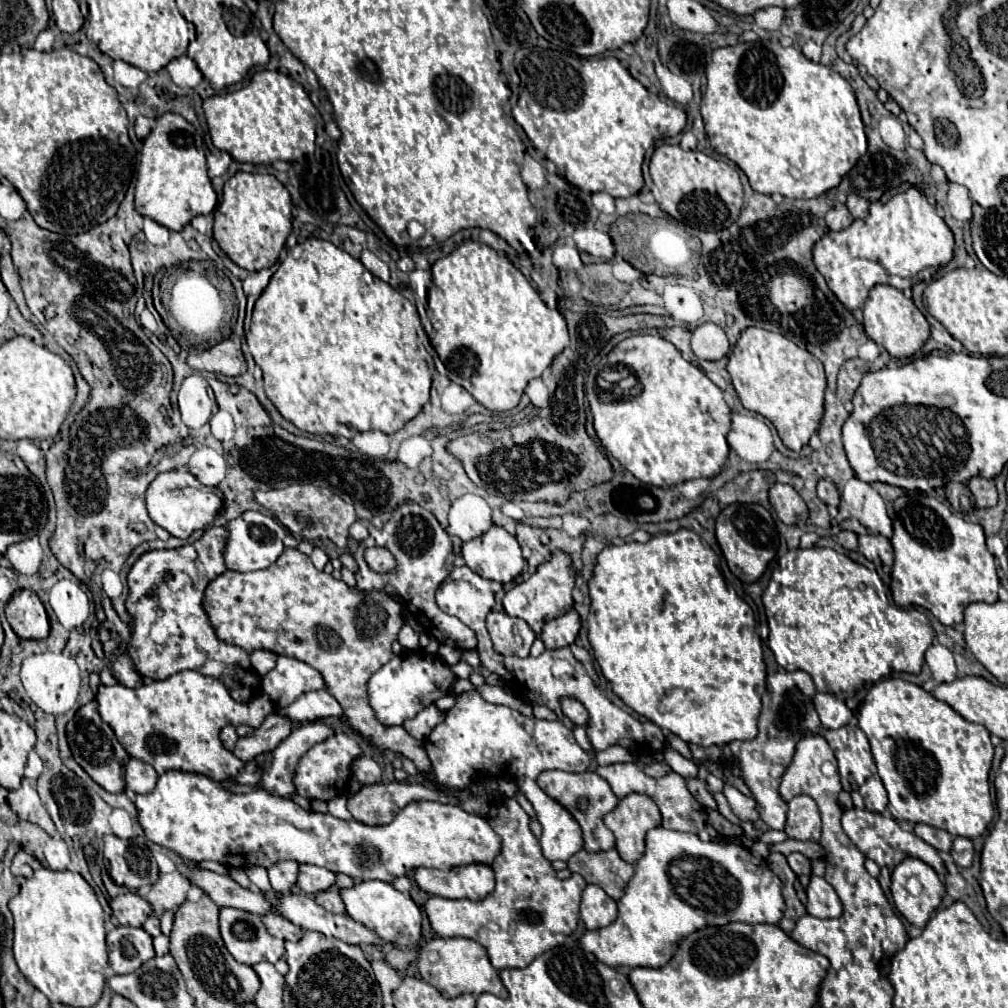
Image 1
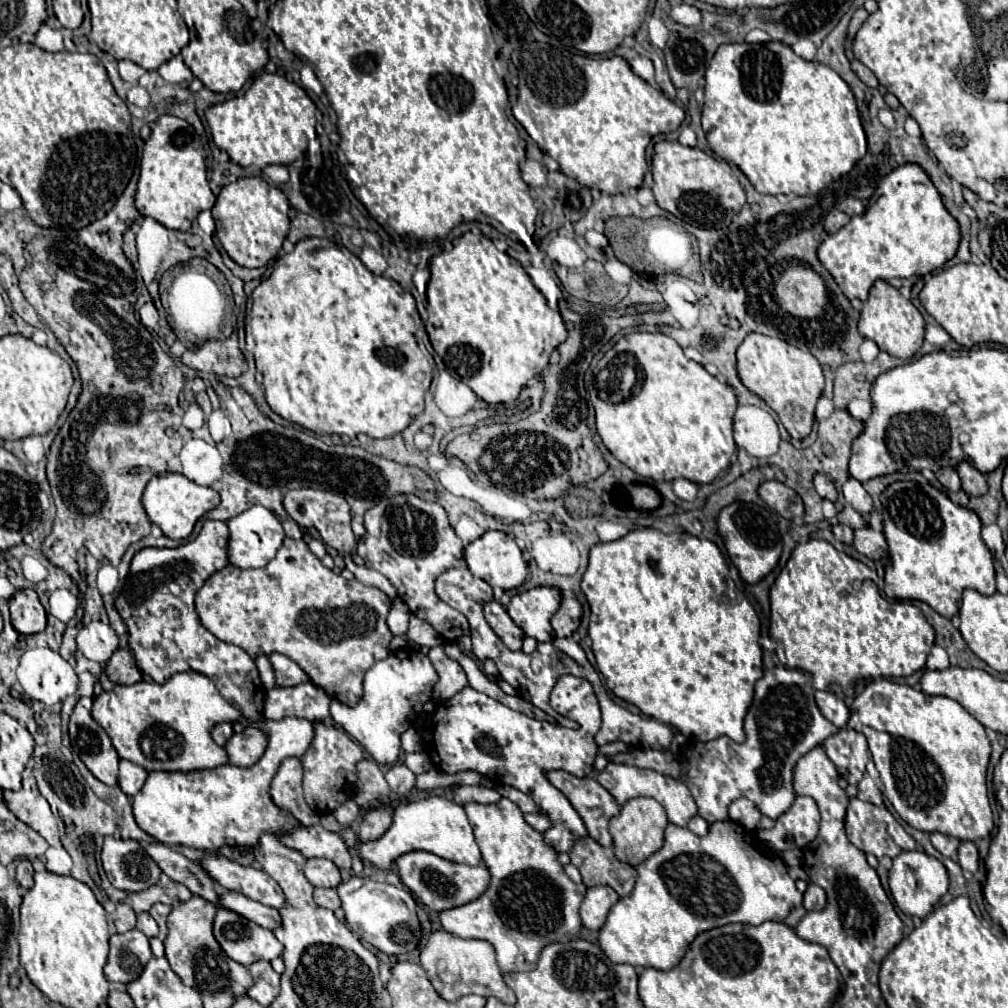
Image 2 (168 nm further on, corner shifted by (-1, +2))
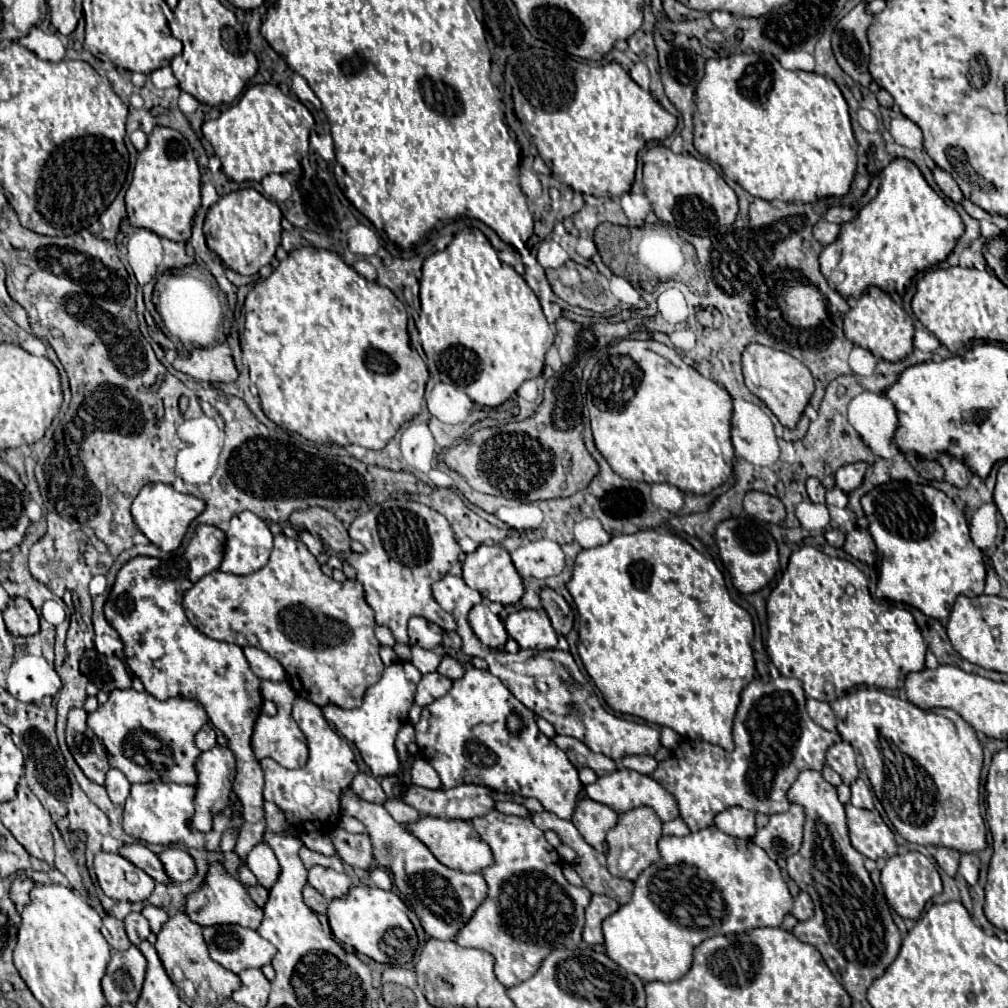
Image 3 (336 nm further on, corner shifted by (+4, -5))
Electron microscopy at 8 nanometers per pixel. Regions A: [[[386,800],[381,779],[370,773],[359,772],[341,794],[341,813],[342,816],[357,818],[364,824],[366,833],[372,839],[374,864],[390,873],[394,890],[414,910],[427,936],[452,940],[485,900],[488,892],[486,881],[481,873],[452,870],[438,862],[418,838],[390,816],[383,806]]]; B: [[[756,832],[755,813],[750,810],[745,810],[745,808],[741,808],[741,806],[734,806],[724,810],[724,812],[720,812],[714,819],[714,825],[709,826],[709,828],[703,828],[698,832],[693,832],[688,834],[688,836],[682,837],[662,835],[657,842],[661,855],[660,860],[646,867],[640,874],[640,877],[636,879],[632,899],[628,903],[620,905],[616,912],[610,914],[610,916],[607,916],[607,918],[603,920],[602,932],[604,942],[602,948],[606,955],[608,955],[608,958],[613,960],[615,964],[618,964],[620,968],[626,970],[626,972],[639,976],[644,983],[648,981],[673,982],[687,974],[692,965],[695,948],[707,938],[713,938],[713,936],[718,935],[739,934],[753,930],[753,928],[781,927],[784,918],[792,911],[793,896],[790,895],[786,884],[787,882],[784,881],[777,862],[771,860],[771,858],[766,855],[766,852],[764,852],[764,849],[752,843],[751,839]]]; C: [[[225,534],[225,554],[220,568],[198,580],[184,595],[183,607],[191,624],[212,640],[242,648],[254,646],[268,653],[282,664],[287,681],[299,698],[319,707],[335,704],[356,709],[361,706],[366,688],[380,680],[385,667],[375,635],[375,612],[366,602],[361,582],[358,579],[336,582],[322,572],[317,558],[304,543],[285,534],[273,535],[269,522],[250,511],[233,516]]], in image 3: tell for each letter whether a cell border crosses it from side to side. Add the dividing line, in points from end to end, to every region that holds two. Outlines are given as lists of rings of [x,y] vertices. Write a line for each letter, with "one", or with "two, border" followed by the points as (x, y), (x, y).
A: two, border (349, 786), (359, 797), (370, 802), (382, 804)
B: two, border (714, 825), (725, 833), (750, 839)
C: two, border (275, 535), (272, 540), (269, 558), (257, 570), (242, 575), (219, 569)

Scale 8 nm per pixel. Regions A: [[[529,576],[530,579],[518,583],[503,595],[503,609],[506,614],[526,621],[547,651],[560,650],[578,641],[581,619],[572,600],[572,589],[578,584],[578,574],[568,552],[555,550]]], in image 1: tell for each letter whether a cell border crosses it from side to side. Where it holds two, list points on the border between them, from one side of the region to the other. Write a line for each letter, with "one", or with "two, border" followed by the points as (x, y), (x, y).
A: two, border (574, 608), (549, 620), (538, 633), (538, 636)

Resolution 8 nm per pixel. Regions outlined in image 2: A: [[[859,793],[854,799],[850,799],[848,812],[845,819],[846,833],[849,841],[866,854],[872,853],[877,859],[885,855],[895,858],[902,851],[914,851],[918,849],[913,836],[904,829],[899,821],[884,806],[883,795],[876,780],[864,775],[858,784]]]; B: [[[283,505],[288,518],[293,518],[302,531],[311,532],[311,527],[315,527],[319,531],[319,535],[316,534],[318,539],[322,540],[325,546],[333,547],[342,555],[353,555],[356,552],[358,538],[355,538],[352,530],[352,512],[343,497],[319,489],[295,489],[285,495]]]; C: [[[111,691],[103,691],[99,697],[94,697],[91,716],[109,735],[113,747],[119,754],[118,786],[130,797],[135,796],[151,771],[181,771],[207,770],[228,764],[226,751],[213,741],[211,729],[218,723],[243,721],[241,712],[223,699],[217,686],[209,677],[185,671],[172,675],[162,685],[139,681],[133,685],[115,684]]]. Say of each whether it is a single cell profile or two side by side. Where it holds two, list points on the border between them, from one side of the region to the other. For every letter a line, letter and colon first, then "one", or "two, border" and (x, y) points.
A: two, border (856, 797), (870, 802), (883, 806)
B: one
C: two, border (120, 759), (125, 758), (139, 764), (147, 772)

